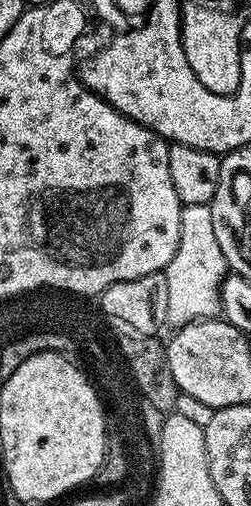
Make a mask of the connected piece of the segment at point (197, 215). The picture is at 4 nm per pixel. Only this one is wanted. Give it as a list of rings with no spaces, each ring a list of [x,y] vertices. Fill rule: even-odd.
[[[207,203],[202,205],[181,206],[180,208],[180,244],[174,257],[164,268],[166,285],[170,298],[168,300],[168,323],[173,328],[185,327],[198,319],[215,319],[220,315],[220,286],[224,284],[224,276],[230,268],[222,249],[218,245],[218,237],[214,237],[214,217],[212,208]]]

